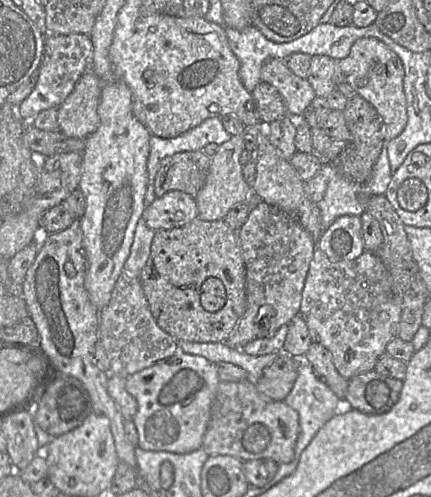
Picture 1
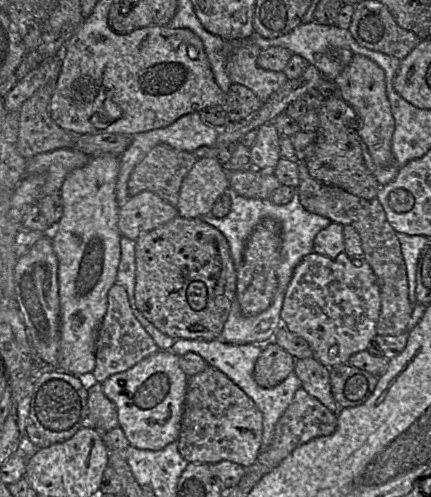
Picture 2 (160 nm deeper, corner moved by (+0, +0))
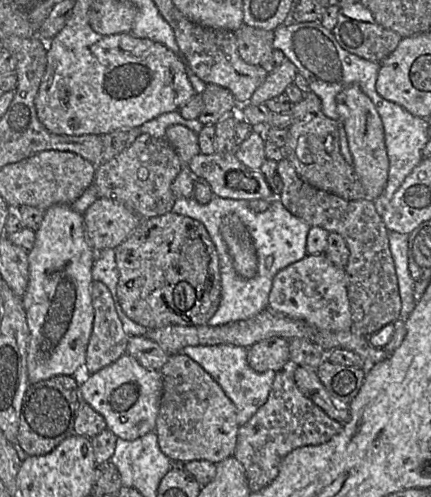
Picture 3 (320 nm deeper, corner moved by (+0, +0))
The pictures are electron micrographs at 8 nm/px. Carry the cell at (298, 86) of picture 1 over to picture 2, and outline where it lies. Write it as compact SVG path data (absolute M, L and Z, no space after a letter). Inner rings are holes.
M250 37L228 40L232 51L226 59L225 71L232 84L240 84L250 89L263 102L276 92L288 78L283 72L260 68L257 58L262 49Z

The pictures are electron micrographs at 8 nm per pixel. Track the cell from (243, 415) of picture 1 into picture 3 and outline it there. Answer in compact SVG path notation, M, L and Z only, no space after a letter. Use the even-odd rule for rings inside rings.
M184 354L171 355L159 372L163 389L155 433L161 451L179 465L195 460L218 463L233 456L240 427L236 407L212 376Z

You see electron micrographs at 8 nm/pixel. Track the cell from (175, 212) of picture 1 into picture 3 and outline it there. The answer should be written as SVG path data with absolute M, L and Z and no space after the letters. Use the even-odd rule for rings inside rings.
M110 198L96 199L84 212L85 237L95 250L114 249L141 223L142 218Z

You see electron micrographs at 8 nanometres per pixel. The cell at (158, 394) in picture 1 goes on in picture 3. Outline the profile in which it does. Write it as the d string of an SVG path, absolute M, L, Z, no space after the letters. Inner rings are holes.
M129 354L122 355L112 364L91 374L79 385L83 400L104 417L107 429L128 441L155 432L162 389L160 372L142 366Z

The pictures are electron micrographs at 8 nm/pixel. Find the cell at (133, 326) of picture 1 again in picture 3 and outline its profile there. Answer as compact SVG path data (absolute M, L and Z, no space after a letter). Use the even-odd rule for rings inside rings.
M100 281L90 286L94 320L85 368L94 374L126 354L129 336L124 332L110 290Z

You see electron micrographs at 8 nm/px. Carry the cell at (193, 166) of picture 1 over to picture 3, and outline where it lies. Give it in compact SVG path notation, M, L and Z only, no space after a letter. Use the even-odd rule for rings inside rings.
M144 133L118 155L97 165L93 184L99 198L115 200L142 219L155 217L171 212L176 199L171 186L183 167L167 140Z

